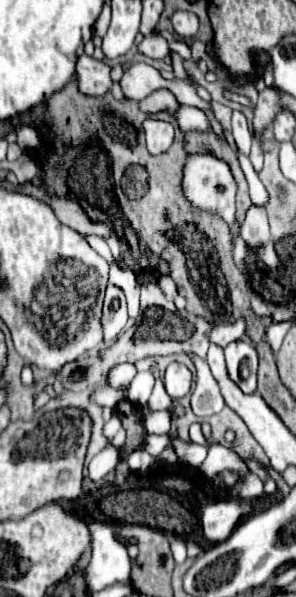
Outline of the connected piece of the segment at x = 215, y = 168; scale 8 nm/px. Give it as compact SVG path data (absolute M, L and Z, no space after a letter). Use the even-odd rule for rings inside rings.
M187 155L187 165L183 171L183 193L185 197L205 211L215 211L221 217L233 217L235 215L235 179L229 169L229 165L223 159L217 159L213 155Z

